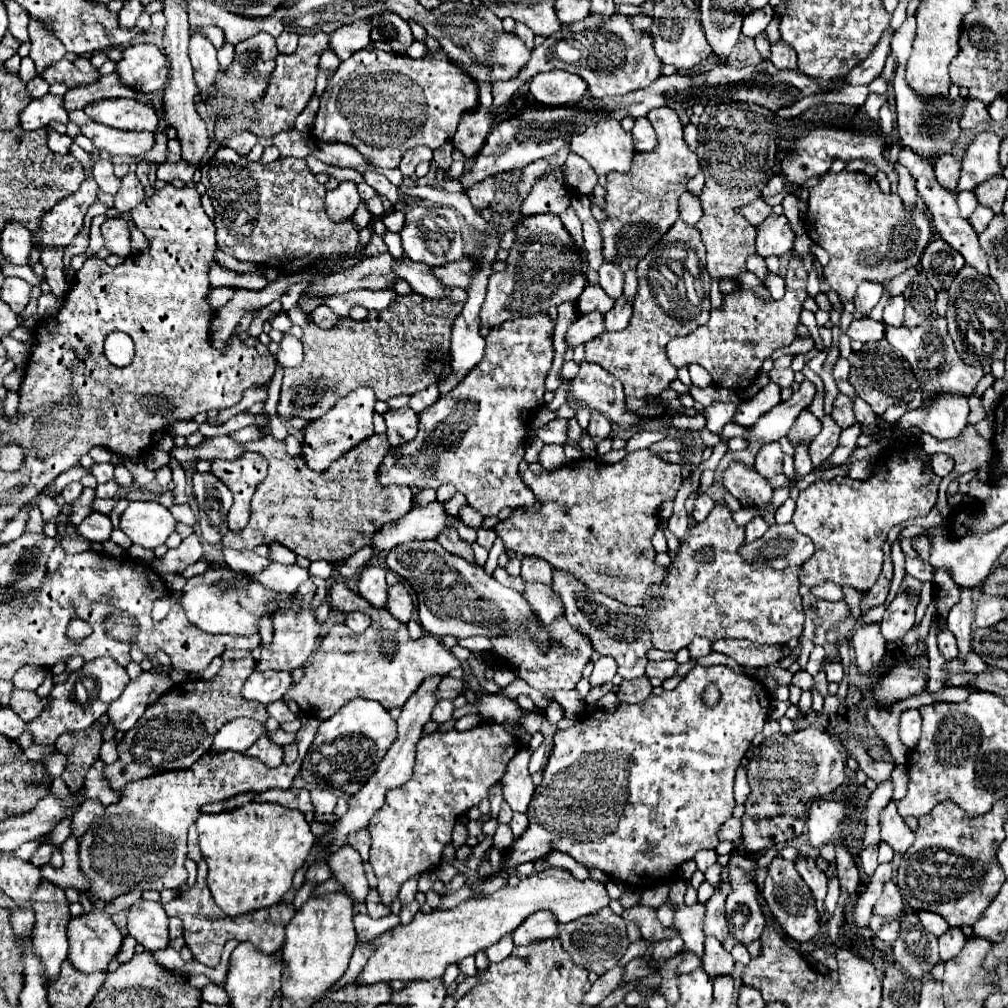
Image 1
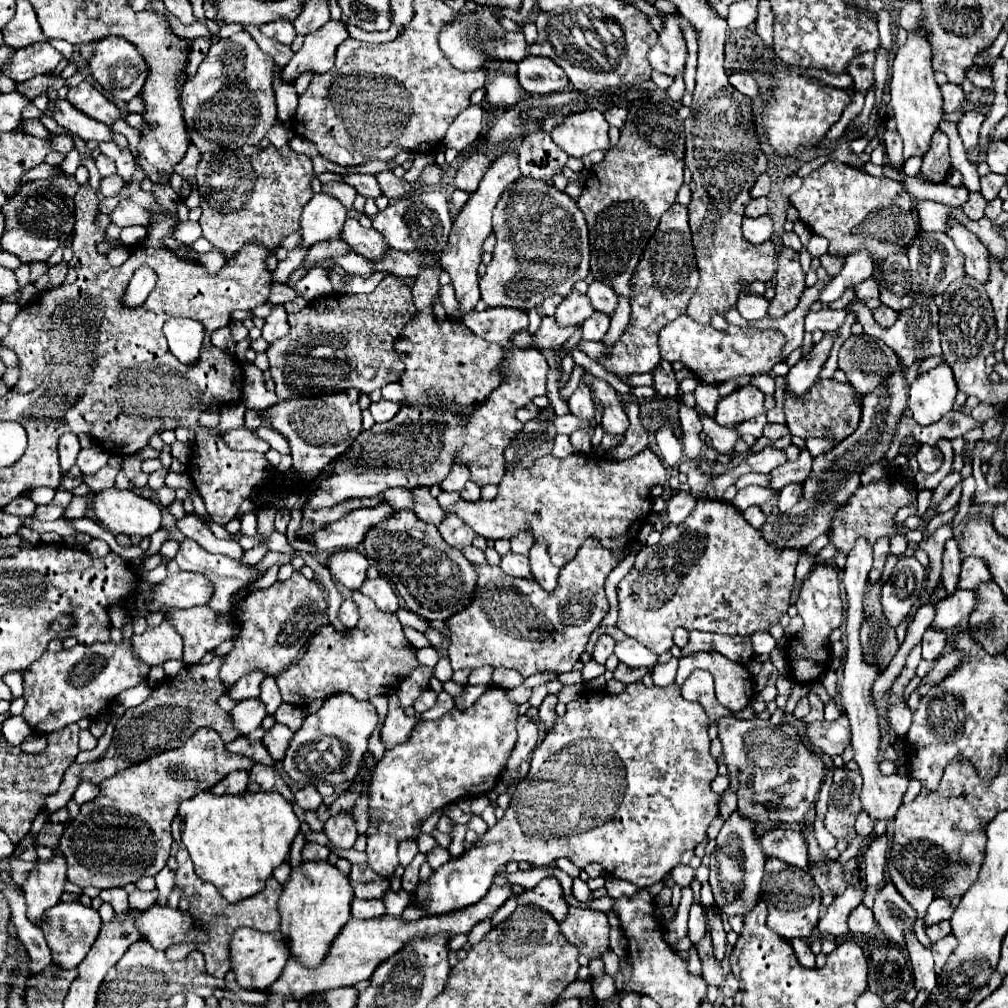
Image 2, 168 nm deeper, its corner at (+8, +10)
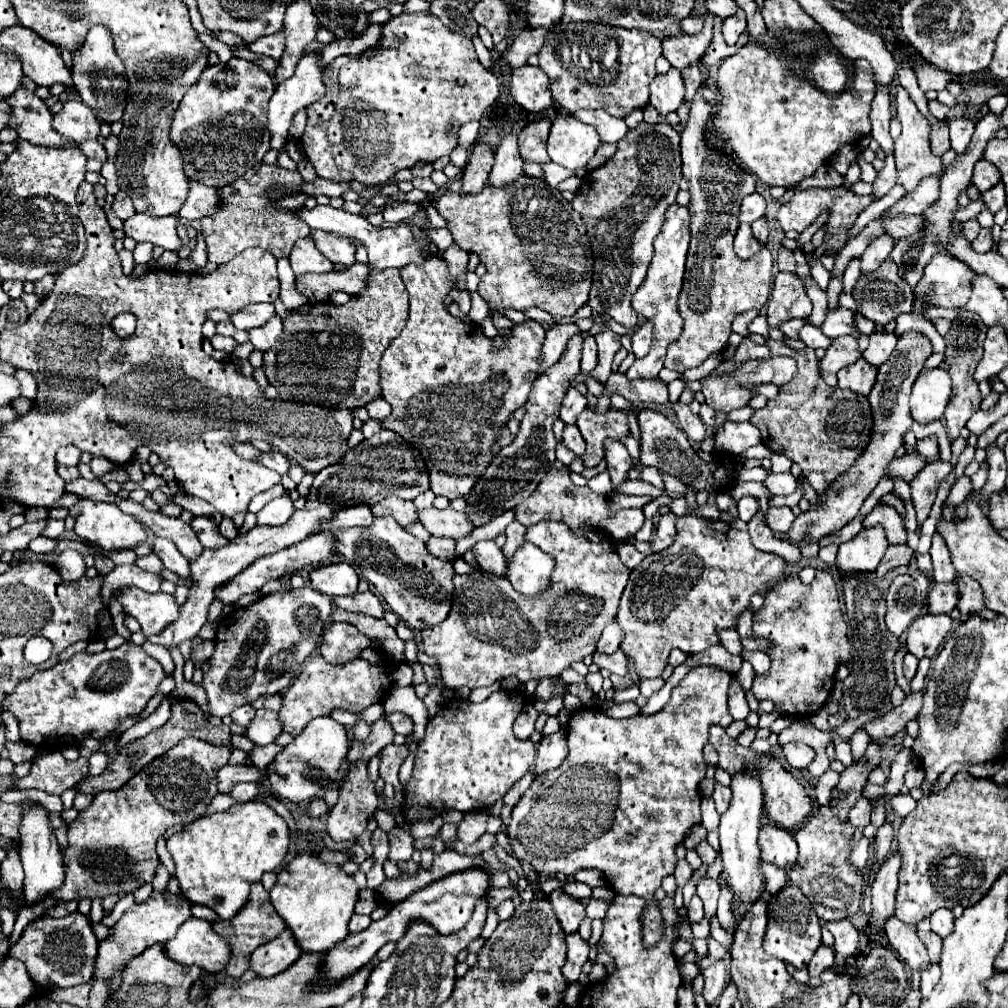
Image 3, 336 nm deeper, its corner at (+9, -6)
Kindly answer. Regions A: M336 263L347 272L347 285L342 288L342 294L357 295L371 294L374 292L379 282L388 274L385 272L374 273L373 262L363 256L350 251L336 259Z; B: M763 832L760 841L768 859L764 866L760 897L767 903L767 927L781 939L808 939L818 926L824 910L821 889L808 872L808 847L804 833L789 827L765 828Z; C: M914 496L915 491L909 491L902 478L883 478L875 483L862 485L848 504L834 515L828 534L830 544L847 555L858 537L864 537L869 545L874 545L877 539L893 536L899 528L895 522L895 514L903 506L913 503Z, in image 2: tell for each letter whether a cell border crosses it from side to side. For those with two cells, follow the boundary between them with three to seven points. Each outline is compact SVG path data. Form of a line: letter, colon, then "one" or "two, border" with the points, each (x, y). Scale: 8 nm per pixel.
A: two, border (374, 273), (368, 277), (352, 273), (347, 275)
B: two, border (768, 857), (777, 857), (793, 866), (807, 870)
C: one

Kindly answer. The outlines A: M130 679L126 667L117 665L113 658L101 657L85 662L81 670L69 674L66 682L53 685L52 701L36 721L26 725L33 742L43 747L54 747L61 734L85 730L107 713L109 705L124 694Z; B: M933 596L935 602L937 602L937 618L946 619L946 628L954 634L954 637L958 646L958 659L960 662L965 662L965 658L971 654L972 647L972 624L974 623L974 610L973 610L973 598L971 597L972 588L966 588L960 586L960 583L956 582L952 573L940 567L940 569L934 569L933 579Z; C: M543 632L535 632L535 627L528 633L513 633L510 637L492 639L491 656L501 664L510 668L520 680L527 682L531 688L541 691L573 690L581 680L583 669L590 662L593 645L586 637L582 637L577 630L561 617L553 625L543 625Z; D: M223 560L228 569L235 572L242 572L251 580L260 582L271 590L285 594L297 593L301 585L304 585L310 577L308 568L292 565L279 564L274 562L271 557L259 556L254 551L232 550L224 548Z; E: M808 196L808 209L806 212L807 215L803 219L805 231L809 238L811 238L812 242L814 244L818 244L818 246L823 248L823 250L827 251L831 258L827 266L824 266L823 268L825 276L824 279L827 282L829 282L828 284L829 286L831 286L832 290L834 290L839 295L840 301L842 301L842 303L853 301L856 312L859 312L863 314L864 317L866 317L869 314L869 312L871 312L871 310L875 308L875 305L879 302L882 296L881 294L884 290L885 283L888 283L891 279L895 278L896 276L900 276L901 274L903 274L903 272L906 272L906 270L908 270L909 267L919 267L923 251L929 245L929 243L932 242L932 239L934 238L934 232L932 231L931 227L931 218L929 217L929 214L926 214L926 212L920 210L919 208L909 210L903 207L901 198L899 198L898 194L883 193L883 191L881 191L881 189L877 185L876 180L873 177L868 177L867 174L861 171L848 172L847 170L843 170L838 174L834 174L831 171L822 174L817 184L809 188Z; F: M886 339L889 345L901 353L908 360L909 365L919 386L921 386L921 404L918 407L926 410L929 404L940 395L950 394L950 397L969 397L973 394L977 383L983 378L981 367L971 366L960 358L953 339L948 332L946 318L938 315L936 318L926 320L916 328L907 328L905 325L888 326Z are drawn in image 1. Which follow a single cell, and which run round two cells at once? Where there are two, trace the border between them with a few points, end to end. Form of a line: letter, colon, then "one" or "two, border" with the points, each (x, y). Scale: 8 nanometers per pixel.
A: one
B: two, border (964, 587), (960, 599), (948, 612), (946, 618)
C: one
D: two, border (274, 562), (259, 573), (245, 574)
E: two, border (883, 285), (872, 281), (865, 281), (856, 290), (853, 300)
F: one

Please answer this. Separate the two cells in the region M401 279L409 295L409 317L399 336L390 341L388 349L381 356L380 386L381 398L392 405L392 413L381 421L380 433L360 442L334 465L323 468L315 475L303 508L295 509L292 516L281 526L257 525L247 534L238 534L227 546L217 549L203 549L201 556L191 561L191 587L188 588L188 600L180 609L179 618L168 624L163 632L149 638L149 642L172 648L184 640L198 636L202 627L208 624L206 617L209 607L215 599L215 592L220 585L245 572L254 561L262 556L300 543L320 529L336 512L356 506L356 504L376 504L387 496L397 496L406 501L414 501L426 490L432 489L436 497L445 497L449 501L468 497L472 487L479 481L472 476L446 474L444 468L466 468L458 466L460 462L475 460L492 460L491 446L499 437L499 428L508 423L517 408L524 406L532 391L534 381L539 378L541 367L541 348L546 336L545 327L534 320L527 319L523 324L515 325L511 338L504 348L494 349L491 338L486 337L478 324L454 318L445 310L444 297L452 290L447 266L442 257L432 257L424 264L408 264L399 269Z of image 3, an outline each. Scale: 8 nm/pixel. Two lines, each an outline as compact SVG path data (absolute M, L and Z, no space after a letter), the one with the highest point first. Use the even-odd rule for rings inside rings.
M441 256L432 257L421 265L408 264L399 272L409 295L409 317L402 332L390 341L381 356L381 398L392 405L390 416L381 421L381 429L399 434L406 443L421 452L421 459L430 475L430 487L436 497L445 497L449 501L468 497L472 487L479 484L477 478L446 474L444 468L466 468L458 464L493 459L491 446L499 437L499 428L508 423L517 408L524 406L534 381L539 378L546 329L538 322L527 319L523 324L515 325L504 348L494 349L491 338L484 335L478 324L463 322L445 310L444 297L452 290L454 283Z
M381 430L372 438L367 438L355 448L348 450L340 462L327 466L316 474L303 508L295 509L285 524L257 525L247 534L239 533L232 542L219 550L203 549L201 556L191 561L189 571L192 585L188 588L188 600L181 606L179 618L172 621L172 624L168 624L162 633L149 638L149 642L169 649L172 646L179 646L184 640L191 640L198 636L201 628L208 624L206 617L209 614L209 607L220 585L245 572L262 556L291 547L292 544L300 543L314 535L322 523L332 519L336 512L356 504L376 504L387 496L414 501L430 489L430 475L424 460L421 459L421 452L392 430Z

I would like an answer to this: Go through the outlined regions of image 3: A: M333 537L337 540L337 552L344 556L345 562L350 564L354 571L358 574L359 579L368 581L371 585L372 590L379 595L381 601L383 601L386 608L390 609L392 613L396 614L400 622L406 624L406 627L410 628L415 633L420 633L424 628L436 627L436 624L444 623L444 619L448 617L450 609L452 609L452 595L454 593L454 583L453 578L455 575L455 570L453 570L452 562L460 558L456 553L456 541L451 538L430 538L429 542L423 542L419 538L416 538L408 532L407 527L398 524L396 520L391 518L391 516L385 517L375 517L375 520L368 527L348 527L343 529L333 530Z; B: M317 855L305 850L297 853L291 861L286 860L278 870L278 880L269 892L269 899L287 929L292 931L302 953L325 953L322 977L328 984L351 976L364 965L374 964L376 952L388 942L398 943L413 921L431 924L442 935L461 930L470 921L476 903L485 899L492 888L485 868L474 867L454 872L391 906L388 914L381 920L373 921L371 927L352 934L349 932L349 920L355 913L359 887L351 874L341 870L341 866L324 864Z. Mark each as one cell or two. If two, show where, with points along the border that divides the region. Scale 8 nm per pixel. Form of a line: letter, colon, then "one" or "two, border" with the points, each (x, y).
A: two, border (425, 542), (424, 545), (431, 553), (451, 563)
B: two, border (350, 933), (337, 943), (324, 952)

